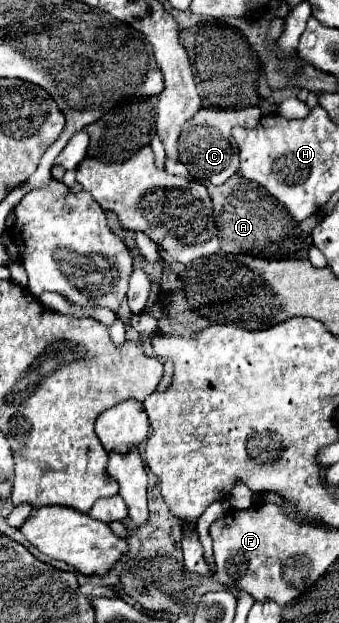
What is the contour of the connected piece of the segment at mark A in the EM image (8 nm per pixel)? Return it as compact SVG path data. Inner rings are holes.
M239 172L219 186L207 186L207 190L213 202L215 226L223 252L251 254L279 260L307 258L307 250L313 244L311 232L319 222L317 216L311 216L303 222L295 222L291 214L285 210L285 206L281 206L263 186L245 180L245 176L241 176Z

